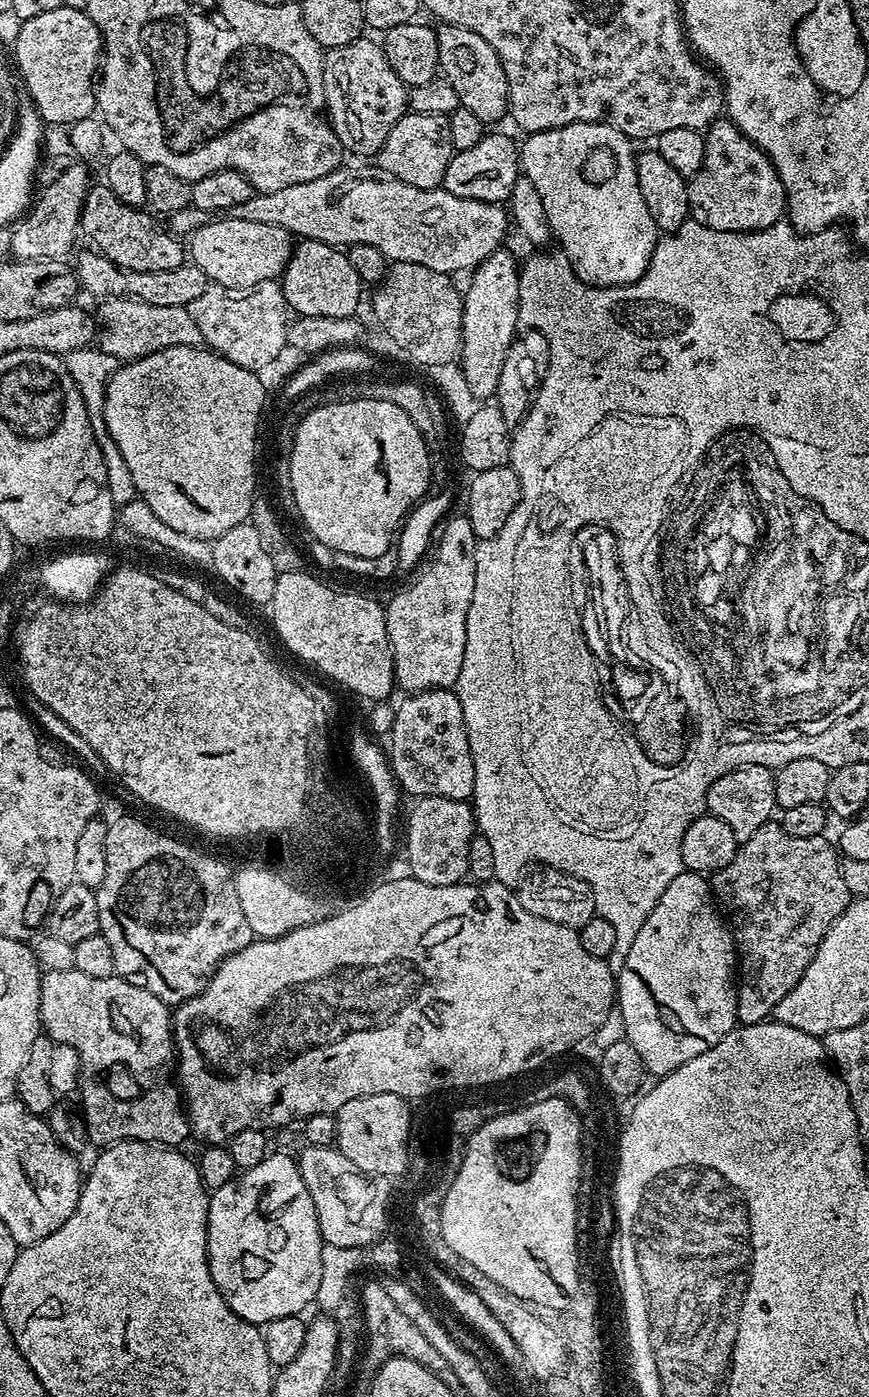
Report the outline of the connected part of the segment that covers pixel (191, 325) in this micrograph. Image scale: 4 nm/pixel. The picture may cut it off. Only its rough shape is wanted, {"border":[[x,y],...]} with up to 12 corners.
{"border":[[108,298],[98,348],[119,362],[204,344],[182,306]]}

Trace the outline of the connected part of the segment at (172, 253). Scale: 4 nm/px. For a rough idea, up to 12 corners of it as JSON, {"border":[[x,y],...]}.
{"border":[[93,187],[83,235],[119,268],[174,270],[186,248],[151,211]]}

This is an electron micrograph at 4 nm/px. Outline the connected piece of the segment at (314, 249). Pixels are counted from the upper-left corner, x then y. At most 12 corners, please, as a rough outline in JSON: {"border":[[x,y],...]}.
{"border":[[301,239],[284,267],[297,317],[357,315],[347,251]]}

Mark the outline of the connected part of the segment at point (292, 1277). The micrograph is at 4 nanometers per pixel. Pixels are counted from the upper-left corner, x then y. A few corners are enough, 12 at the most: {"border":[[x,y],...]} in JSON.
{"border":[[273,1151],[208,1197],[230,1310],[300,1316],[322,1282],[299,1163]]}

